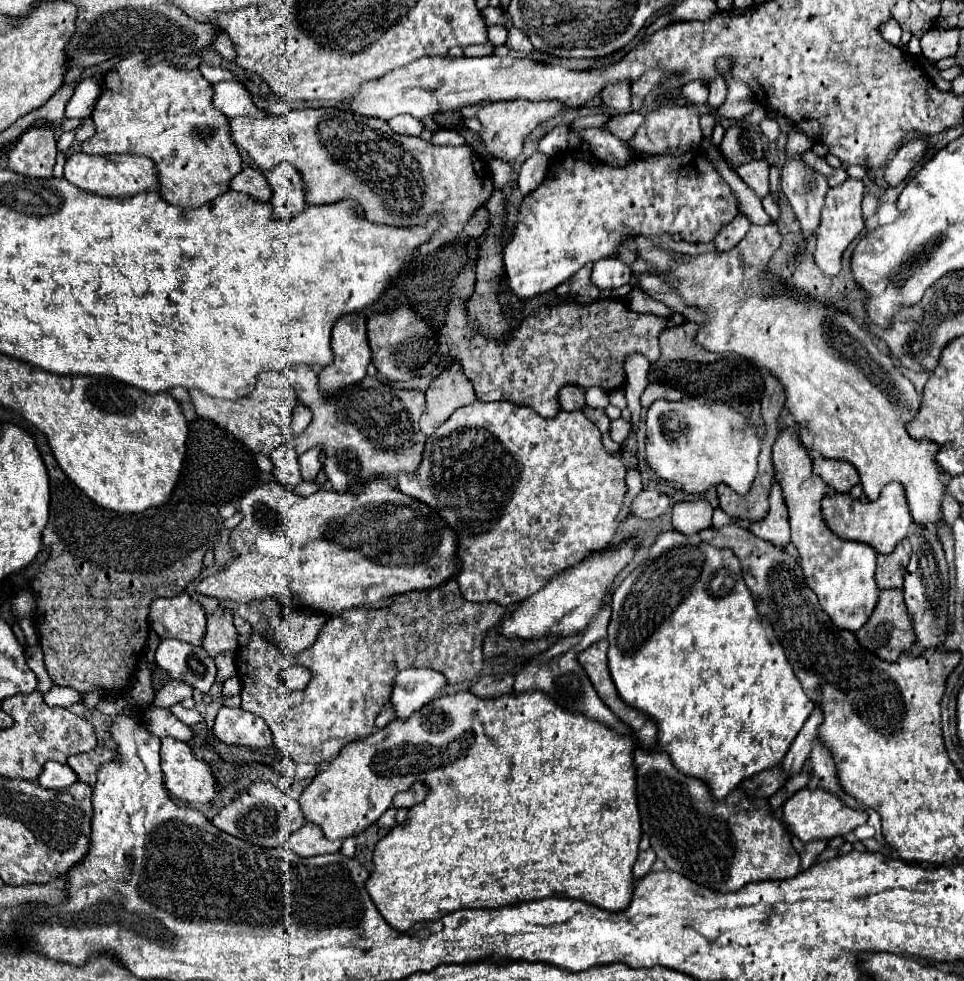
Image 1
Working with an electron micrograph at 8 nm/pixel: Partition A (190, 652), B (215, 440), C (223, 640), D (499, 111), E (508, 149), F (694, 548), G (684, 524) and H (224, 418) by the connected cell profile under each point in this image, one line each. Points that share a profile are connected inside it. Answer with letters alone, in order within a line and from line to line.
A
B
C
D E
F
G
H

